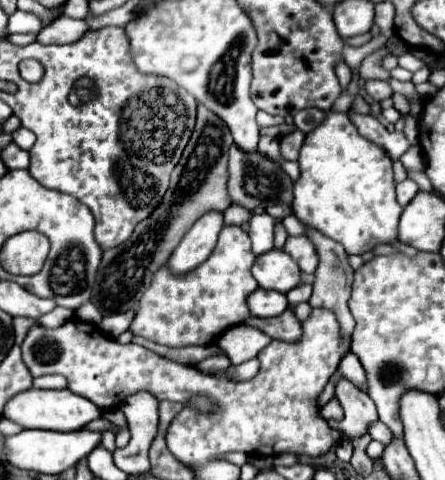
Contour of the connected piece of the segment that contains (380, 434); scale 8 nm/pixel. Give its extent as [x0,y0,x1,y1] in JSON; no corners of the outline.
[370,420,394,446]

